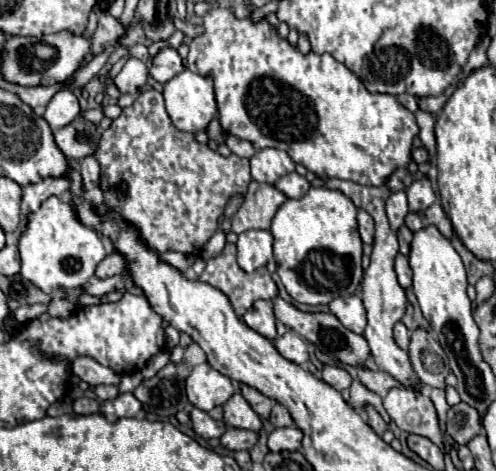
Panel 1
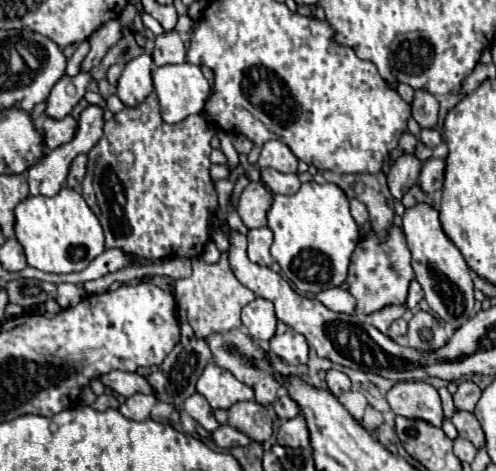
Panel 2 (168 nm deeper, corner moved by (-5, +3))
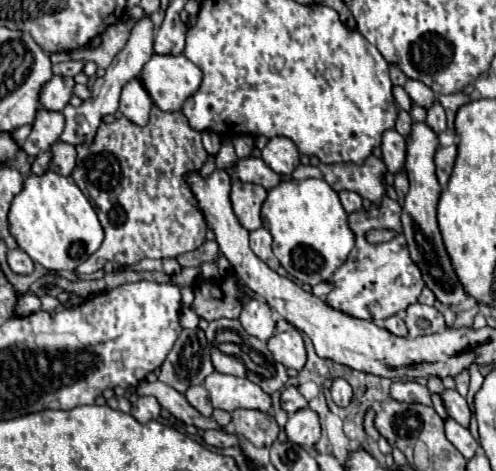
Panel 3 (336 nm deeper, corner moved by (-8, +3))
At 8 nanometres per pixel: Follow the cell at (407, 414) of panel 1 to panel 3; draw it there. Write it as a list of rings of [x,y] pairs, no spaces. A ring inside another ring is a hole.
[[[392,382],[390,396],[394,400],[406,402],[406,404],[412,404],[412,402],[420,402],[420,404],[426,404],[426,406],[432,404],[428,388],[418,384],[418,382]]]

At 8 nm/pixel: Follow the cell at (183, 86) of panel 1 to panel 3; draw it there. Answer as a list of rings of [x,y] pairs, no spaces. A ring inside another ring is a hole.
[[[152,54],[138,78],[142,80],[148,96],[160,110],[176,112],[182,108],[184,100],[198,90],[202,82],[202,72],[182,54]]]

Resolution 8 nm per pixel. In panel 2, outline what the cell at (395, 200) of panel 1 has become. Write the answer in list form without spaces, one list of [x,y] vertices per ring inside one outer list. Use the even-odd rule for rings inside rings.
[[[405,154],[405,156],[397,158],[395,166],[393,166],[393,168],[389,170],[389,174],[387,174],[391,196],[401,202],[403,194],[417,182],[419,172],[421,172],[421,162],[419,162],[415,156]]]

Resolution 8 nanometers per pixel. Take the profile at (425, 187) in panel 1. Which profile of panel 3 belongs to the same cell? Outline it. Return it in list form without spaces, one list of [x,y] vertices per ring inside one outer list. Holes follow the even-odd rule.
[[[454,144],[446,146],[446,148],[438,148],[434,162],[436,162],[436,176],[438,176],[438,182],[442,188],[446,188],[446,184],[448,184],[454,160],[456,160],[456,146]]]

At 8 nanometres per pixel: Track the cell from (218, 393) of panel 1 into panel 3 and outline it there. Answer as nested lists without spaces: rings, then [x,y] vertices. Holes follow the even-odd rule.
[[[212,372],[204,380],[204,386],[210,392],[212,406],[226,412],[234,412],[238,408],[268,412],[272,408],[272,398],[258,384],[244,378]]]

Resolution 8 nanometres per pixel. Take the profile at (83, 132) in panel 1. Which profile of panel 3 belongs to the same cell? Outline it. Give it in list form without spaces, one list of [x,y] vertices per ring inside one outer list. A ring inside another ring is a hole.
[[[38,108],[32,132],[26,138],[26,142],[20,146],[20,150],[24,150],[28,156],[38,156],[60,138],[62,130],[64,130],[64,116],[60,112]]]

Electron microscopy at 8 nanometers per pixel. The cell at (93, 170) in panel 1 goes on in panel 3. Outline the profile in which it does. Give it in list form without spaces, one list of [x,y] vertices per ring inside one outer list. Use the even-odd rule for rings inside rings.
[[[58,140],[56,144],[52,144],[50,148],[52,152],[52,160],[48,164],[48,168],[52,172],[58,172],[62,176],[70,176],[76,164],[76,150],[72,144],[64,144],[62,140]]]

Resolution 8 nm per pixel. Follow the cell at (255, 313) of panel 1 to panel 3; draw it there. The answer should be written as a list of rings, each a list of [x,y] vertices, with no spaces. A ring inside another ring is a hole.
[[[252,298],[248,300],[248,304],[244,304],[244,312],[240,312],[240,322],[250,336],[264,342],[274,334],[276,326],[270,306],[258,298]]]

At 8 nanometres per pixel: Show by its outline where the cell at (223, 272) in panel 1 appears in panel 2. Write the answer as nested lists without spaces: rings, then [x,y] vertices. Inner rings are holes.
[[[221,252],[219,262],[205,264],[201,258],[193,258],[193,274],[189,278],[175,280],[173,296],[177,304],[187,310],[189,324],[195,338],[207,338],[213,332],[229,332],[241,326],[241,308],[255,300],[255,294],[245,288],[229,268],[229,254]]]

